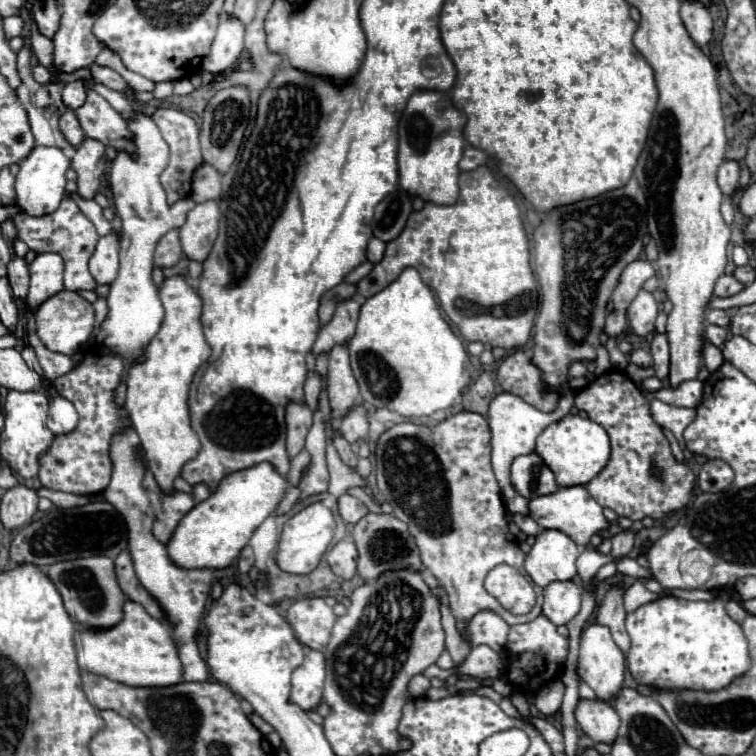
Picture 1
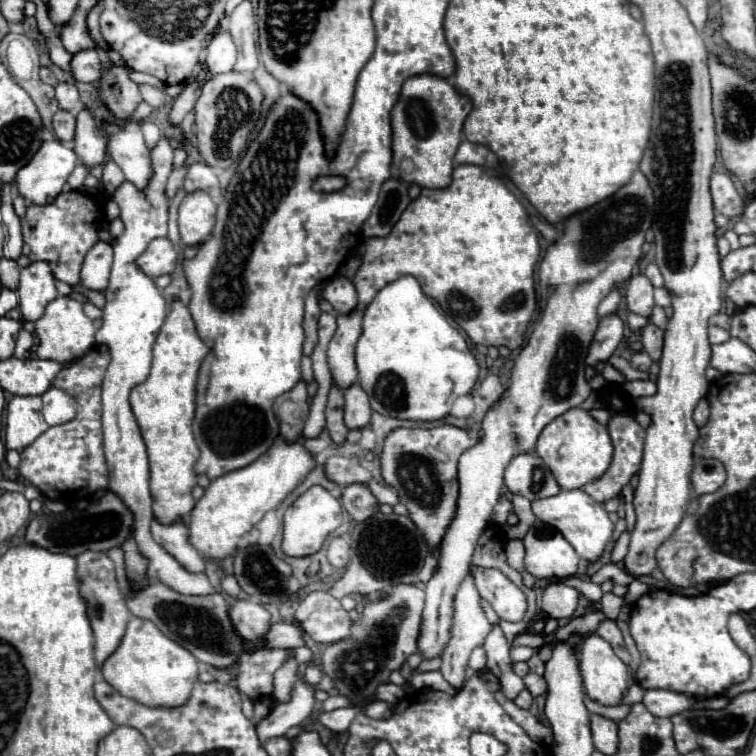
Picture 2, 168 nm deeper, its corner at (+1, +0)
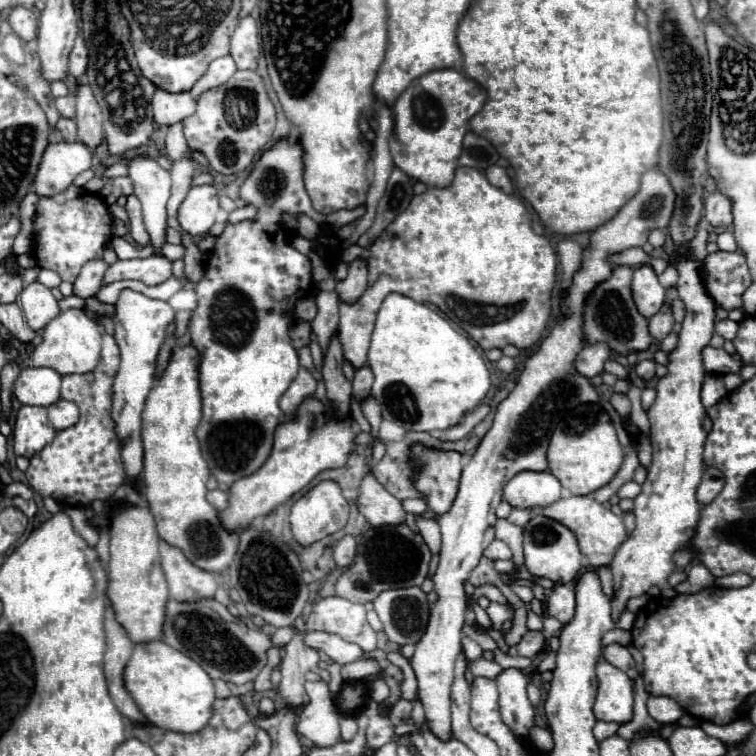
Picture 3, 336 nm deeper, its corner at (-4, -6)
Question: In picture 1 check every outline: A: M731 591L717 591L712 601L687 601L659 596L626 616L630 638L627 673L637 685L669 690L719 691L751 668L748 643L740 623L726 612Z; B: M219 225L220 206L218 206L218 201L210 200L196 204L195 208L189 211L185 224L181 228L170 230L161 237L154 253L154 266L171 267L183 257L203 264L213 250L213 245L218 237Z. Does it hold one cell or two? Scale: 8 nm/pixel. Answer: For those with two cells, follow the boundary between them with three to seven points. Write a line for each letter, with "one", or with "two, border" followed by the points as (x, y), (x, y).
A: one
B: two, border (179, 228), (178, 237), (183, 256)

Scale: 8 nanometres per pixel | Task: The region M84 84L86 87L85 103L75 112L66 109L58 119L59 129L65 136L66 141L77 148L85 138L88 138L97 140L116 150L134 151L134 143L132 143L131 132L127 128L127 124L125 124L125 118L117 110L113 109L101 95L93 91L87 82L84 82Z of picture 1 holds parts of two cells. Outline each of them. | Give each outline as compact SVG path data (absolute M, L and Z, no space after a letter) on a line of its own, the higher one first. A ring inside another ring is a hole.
M84 82L86 87L85 103L75 110L81 123L85 138L94 139L116 150L134 151L131 132L125 124L125 118L109 105Z
M66 109L66 111L62 112L58 119L58 125L61 133L63 133L63 136L65 136L66 141L68 141L70 145L77 148L77 146L83 143L85 134L74 111Z

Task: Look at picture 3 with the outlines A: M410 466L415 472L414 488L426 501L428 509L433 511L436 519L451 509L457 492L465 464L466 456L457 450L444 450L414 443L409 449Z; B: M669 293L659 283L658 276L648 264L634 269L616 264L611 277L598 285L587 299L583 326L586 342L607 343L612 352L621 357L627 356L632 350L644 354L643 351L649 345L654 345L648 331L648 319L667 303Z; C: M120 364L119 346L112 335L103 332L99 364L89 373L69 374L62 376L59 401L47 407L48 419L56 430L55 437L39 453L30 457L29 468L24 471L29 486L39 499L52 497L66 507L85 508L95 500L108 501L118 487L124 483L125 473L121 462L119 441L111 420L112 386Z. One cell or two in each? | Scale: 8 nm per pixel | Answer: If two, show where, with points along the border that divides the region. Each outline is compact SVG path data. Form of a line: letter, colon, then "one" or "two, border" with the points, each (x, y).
A: one
B: two, border (633, 269), (631, 275), (631, 297), (637, 310), (647, 320)
C: two, border (62, 399), (70, 399), (76, 405), (79, 410), (79, 417), (71, 426), (56, 431)

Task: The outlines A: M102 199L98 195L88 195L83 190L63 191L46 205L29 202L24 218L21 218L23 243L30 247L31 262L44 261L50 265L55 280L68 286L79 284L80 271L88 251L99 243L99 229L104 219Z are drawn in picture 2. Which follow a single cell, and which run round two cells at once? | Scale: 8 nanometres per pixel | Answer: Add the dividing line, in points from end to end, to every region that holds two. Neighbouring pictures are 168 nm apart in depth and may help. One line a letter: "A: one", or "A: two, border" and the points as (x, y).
A: one

